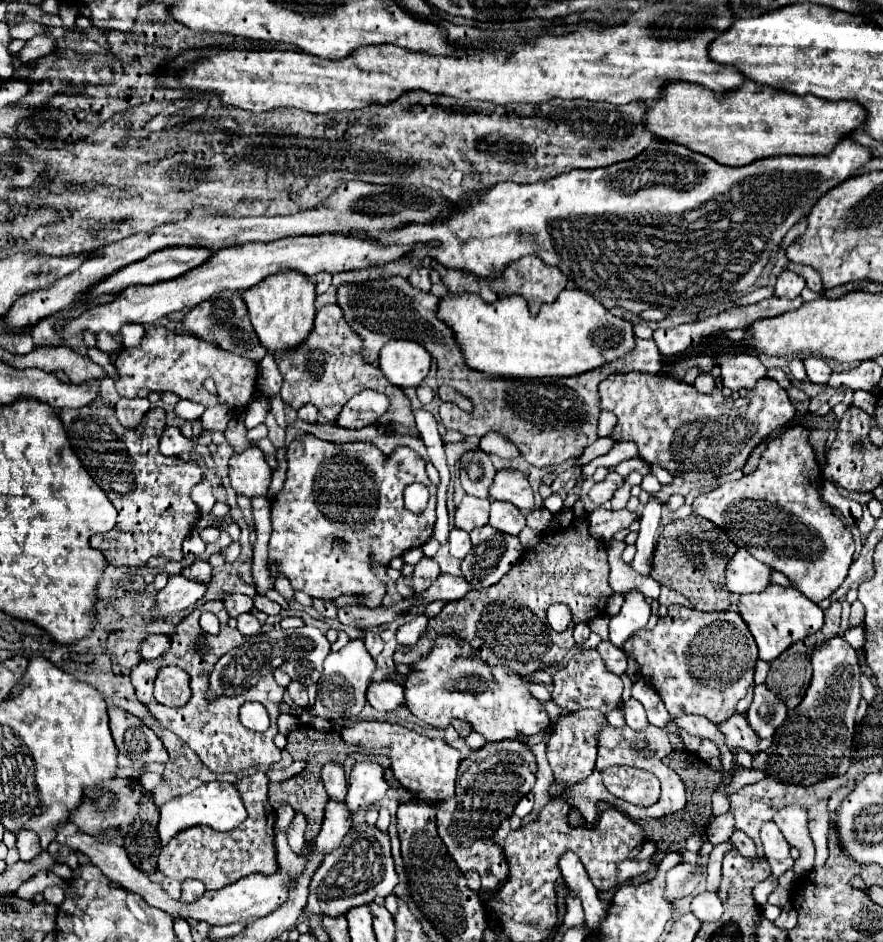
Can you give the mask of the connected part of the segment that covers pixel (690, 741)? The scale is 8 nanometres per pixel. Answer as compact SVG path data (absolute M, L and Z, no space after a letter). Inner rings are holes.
M680 728L680 734L679 734L685 749L689 752L697 752L698 747L701 744L702 739L697 737L697 736L693 736L690 735L688 732L686 732L685 730L682 730Z

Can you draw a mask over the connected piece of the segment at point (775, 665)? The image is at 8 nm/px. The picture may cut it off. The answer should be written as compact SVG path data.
M804 640L794 642L782 656L770 664L766 686L778 694L788 710L796 708L810 684L812 666L810 666L810 646L804 650Z

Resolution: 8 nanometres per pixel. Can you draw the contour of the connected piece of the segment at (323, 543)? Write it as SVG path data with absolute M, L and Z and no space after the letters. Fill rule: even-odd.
M302 434L292 440L286 456L286 482L272 502L272 538L268 542L268 562L276 562L280 566L294 590L302 590L312 598L334 600L340 594L364 594L368 598L368 608L378 608L384 588L370 570L370 556L374 554L378 562L388 564L394 556L402 556L408 548L422 546L434 532L436 486L426 476L424 460L410 448L396 448L390 452L390 456L386 456L368 442L332 444L316 438L314 434ZM412 482L422 482L430 488L428 506L420 516L404 508L404 488ZM336 538L344 540L346 548L334 548Z

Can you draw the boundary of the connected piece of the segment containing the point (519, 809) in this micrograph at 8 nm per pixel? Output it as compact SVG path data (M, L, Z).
M530 792L530 794L526 794L526 798L522 798L522 800L518 802L518 806L514 808L514 814L520 816L520 818L524 818L524 816L532 810L532 804L534 804L534 794Z

